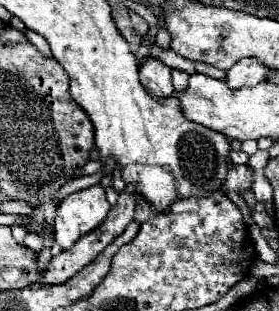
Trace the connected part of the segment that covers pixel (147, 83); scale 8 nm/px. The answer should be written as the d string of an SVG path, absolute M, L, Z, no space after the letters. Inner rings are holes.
M147 59L139 69L139 81L151 93L155 99L171 97L173 85L171 85L171 69L161 63L159 59Z

